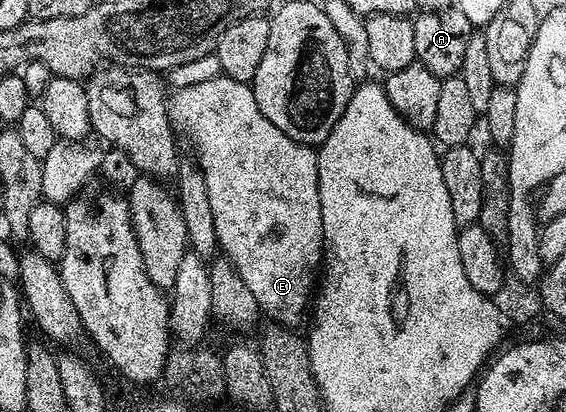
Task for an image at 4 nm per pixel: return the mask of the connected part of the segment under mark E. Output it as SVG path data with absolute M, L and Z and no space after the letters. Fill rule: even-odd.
M218 75L206 81L194 81L187 87L176 90L169 97L169 121L178 134L186 133L193 140L193 149L197 152L196 164L203 171L203 183L207 183L207 200L211 203L211 215L215 219L215 235L220 252L229 258L235 271L239 271L239 279L247 283L251 295L255 295L255 303L262 314L265 313L270 322L279 325L296 326L296 321L305 313L305 304L310 304L315 293L315 282L323 265L323 215L319 207L319 175L317 174L317 155L314 146L304 145L279 131L263 111L259 111L259 103L255 103L252 84L236 81L224 75Z

